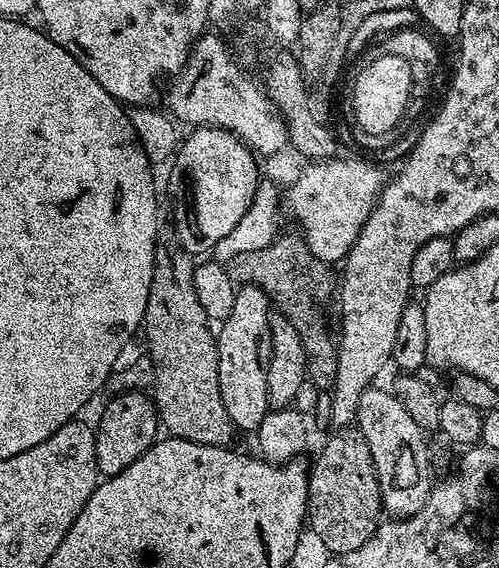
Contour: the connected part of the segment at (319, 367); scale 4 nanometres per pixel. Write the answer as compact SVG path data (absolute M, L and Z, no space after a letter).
M281 233L273 242L255 252L255 257L232 259L227 265L227 270L234 285L254 283L256 287L261 287L275 308L276 314L291 321L291 325L295 325L307 355L305 374L313 371L313 378L309 383L317 379L313 387L318 392L328 392L333 382L337 380L338 344L334 336L333 339L329 336L329 327L325 324L325 311L321 308L321 302L332 291L334 294L334 268L322 259L315 258L300 234Z

